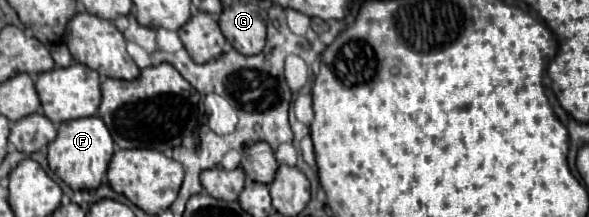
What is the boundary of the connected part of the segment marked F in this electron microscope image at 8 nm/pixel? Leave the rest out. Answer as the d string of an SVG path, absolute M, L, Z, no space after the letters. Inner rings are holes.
M98 116L78 118L60 124L56 140L48 146L48 164L50 170L60 176L72 190L94 190L102 184L114 150L114 140Z

